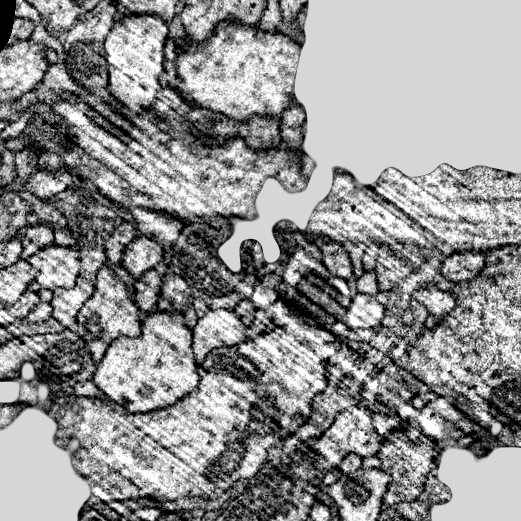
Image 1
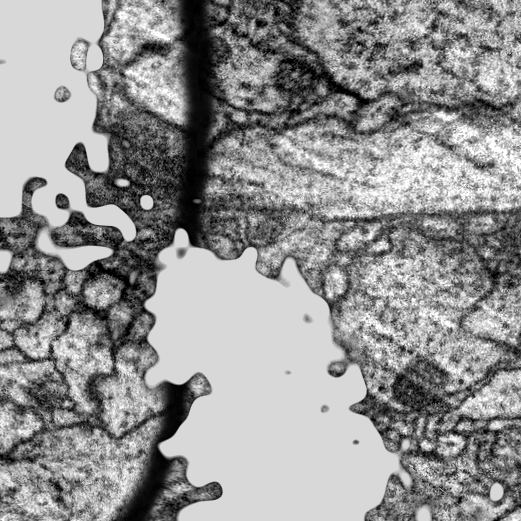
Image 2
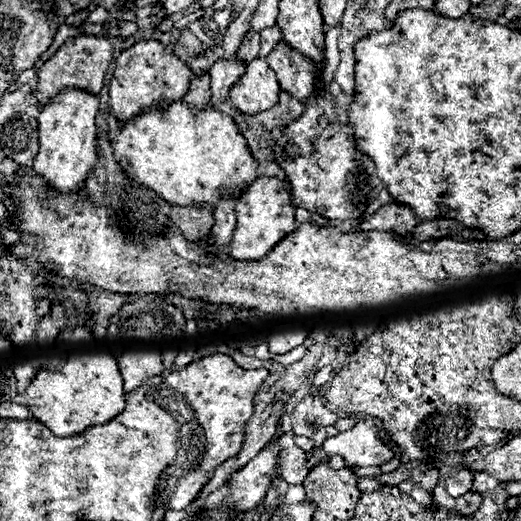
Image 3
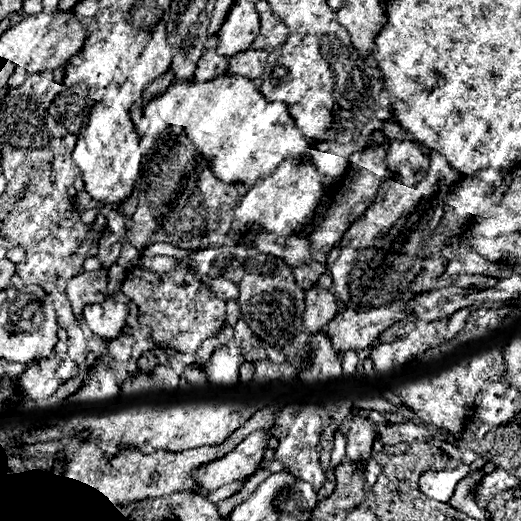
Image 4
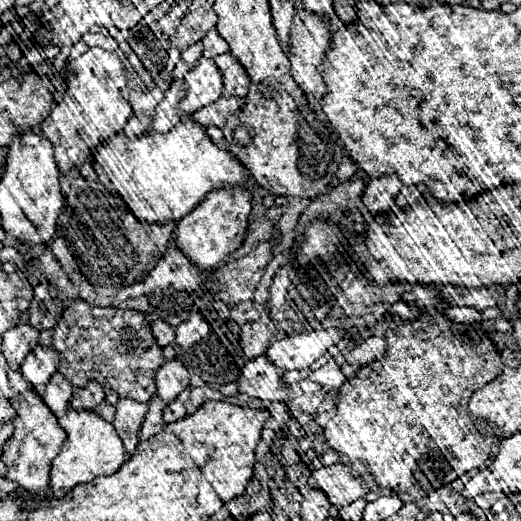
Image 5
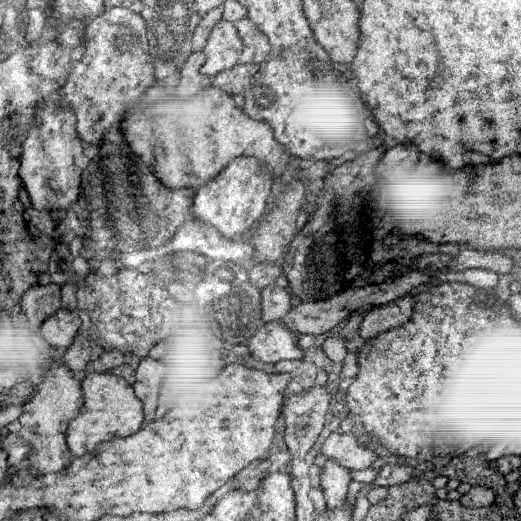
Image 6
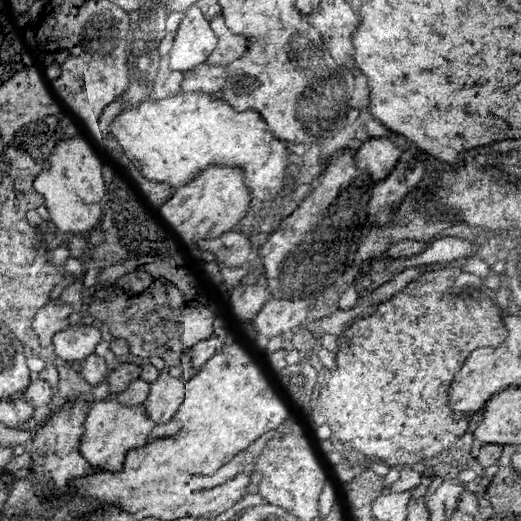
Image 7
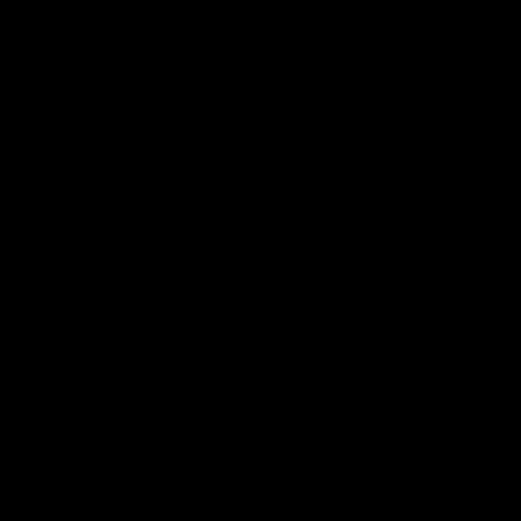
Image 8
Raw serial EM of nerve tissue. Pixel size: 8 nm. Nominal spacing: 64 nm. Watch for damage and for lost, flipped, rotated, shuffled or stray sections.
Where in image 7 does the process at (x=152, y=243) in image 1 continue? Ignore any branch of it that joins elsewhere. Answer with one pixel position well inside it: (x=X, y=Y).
(x=78, y=343)

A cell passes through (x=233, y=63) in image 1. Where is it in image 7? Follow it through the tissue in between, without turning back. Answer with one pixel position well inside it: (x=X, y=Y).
(x=174, y=138)

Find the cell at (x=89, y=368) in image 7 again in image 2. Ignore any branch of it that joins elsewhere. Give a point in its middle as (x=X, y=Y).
(x=120, y=317)

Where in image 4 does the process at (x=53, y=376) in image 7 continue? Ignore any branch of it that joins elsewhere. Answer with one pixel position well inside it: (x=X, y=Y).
(x=37, y=213)

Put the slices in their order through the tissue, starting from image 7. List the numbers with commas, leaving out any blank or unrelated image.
7, 4, 6, 5, 2, 3, 1

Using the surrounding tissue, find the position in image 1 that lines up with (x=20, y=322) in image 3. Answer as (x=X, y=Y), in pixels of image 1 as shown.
(x=85, y=238)

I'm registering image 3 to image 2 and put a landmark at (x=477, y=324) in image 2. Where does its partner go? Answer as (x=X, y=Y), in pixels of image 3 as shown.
(x=498, y=381)

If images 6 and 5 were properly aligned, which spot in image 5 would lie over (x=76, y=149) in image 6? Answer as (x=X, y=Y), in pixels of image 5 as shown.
(x=53, y=188)

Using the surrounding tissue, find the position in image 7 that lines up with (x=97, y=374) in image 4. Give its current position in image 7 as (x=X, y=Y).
(x=69, y=394)

